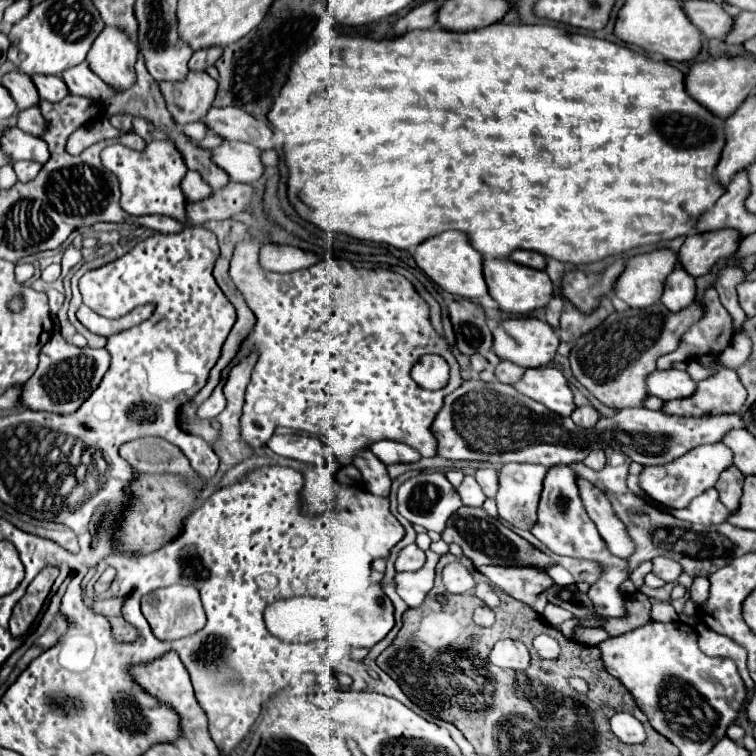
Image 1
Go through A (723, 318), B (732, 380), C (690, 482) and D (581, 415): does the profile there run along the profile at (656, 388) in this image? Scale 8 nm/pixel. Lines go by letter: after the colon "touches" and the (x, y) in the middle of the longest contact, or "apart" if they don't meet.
A: touches (664, 369)
B: touches (682, 397)
C: apart
D: apart

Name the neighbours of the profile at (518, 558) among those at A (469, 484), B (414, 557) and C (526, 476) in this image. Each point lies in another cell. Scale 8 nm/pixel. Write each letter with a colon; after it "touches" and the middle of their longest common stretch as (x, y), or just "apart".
A: touches (472, 506)
B: apart
C: touches (505, 522)

